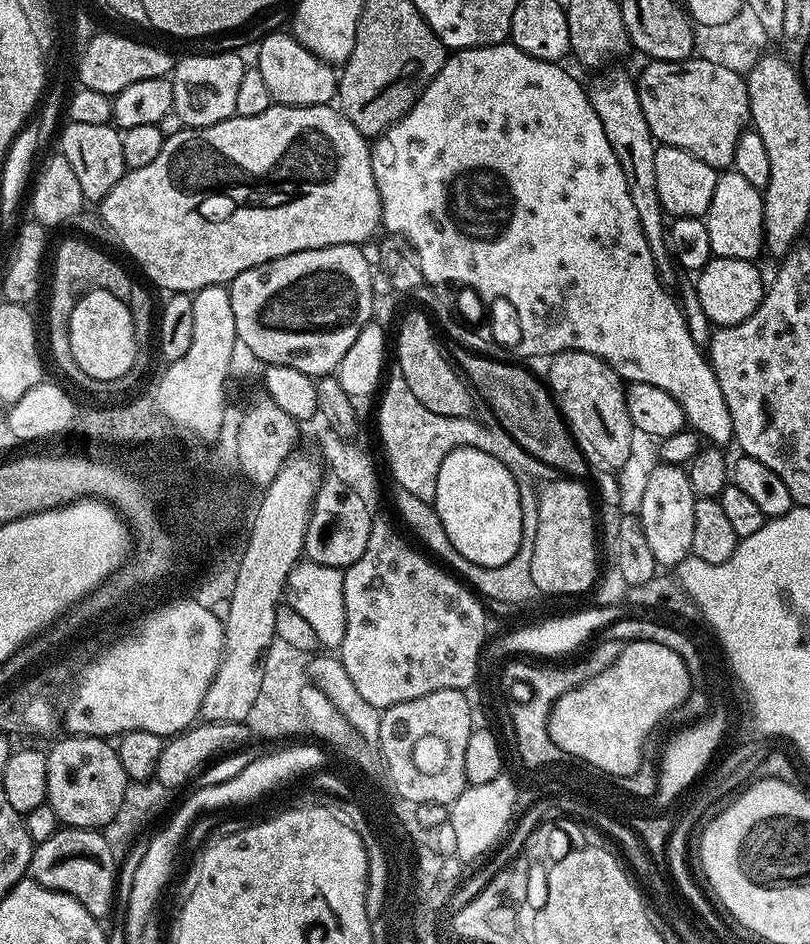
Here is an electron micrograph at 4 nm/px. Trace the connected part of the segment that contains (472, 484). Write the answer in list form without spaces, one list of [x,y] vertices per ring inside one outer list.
[[[483,450],[472,452],[452,452],[442,460],[438,469],[437,492],[434,507],[442,522],[442,530],[446,530],[446,538],[470,562],[483,568],[506,566],[506,562],[517,559],[521,555],[520,543],[525,543],[526,529],[523,526],[523,508],[520,505],[519,488],[510,470],[502,461]]]

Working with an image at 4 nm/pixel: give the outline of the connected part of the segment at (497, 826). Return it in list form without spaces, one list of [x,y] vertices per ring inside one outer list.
[[[502,774],[491,782],[465,788],[463,794],[453,802],[450,806],[450,823],[454,826],[458,845],[455,854],[457,861],[476,860],[483,852],[491,853],[505,839],[514,820],[512,811],[516,808],[516,788],[517,781],[511,775]]]

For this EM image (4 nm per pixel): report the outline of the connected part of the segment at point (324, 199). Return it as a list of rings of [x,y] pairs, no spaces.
[[[273,103],[272,107],[262,110],[262,114],[254,114],[254,118],[245,116],[231,116],[222,122],[214,122],[214,126],[205,128],[183,128],[180,133],[165,139],[162,150],[150,166],[133,168],[125,171],[124,176],[106,194],[104,200],[99,201],[100,216],[104,224],[116,235],[116,240],[132,255],[132,260],[157,284],[165,288],[165,293],[186,292],[195,294],[206,286],[222,284],[231,285],[238,274],[258,266],[262,262],[270,262],[279,256],[294,254],[302,250],[314,250],[326,246],[339,244],[354,244],[360,246],[365,241],[371,241],[376,235],[376,227],[381,227],[380,195],[378,186],[374,182],[372,169],[372,150],[369,141],[354,126],[344,113],[327,104],[314,106],[294,106],[293,104]]]

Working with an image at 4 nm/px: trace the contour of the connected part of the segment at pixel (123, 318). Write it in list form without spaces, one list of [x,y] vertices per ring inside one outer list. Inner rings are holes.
[[[103,288],[82,297],[70,314],[70,350],[78,365],[96,380],[118,379],[134,366],[136,335],[134,322],[129,319],[127,303],[109,296]]]

